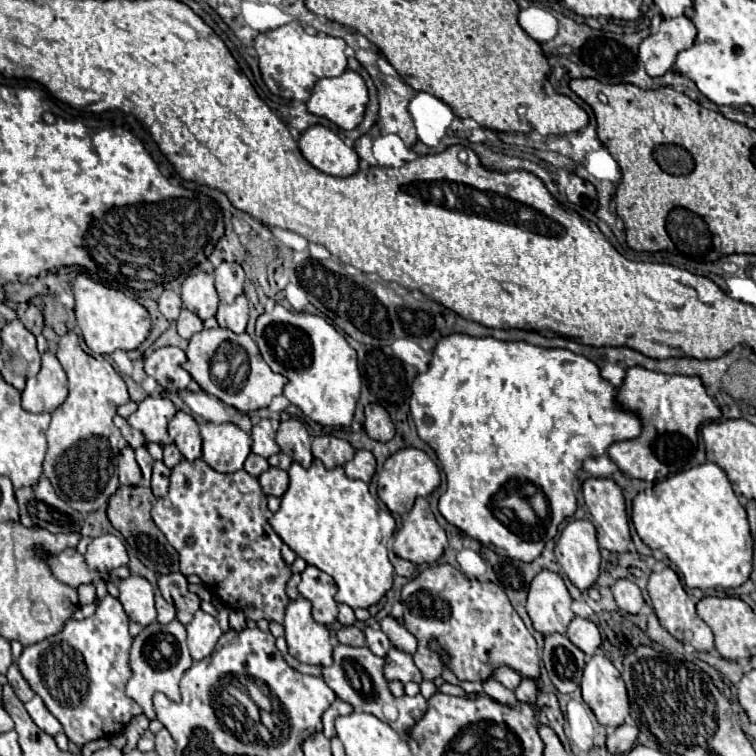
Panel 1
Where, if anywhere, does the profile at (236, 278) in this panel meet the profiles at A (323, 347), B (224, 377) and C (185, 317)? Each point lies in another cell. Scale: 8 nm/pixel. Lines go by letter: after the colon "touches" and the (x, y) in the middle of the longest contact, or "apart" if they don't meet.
A: apart
B: apart
C: apart

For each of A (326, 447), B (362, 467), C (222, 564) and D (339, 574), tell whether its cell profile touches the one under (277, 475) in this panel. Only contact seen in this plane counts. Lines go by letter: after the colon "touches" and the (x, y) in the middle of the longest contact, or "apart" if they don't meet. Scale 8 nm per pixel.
A: apart
B: apart
C: touches (261, 488)
D: touches (288, 484)

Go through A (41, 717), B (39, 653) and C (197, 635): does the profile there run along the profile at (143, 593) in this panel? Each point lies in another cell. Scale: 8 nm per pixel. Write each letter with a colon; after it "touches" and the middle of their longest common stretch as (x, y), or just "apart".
A: apart
B: touches (123, 608)
C: apart

